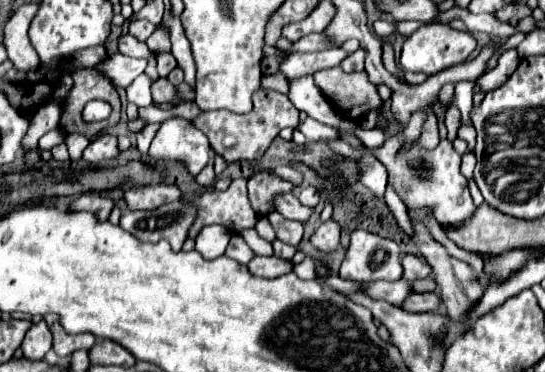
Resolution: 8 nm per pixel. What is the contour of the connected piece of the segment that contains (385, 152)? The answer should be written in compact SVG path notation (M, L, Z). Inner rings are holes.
M414 112L410 116L408 126L402 132L386 138L384 144L374 150L366 148L366 146L356 150L356 148L348 146L344 140L336 140L336 142L328 140L328 146L334 154L344 156L354 162L358 162L364 154L370 152L376 160L380 160L384 164L384 168L388 172L388 184L398 192L398 196L402 198L406 208L410 208L410 210L432 208L440 226L462 224L464 220L472 218L476 206L468 192L468 180L460 172L460 154L452 148L452 142L448 142L448 140L440 140L440 144L434 150L420 148L416 142L420 138L424 120L426 120L426 112ZM404 144L410 144L410 148L404 150Z

